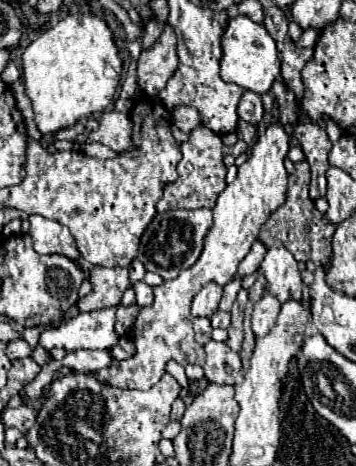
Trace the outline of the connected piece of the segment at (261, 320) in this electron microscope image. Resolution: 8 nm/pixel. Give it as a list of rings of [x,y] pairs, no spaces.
[[[266,291],[264,297],[254,305],[254,313],[252,313],[252,331],[254,331],[254,335],[256,337],[266,335],[274,327],[278,313],[280,313],[280,301]]]

